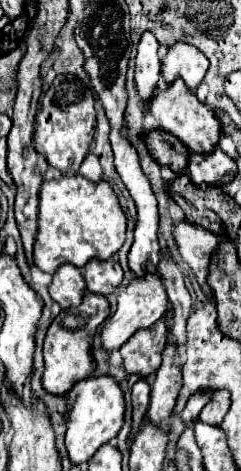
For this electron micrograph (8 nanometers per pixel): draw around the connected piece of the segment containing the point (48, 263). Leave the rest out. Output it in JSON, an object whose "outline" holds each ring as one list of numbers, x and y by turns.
{"outline":[[65,176,61,180,43,182,39,198,39,232,33,256,35,266,51,274,61,264,83,266,87,290,109,296,123,282,123,270,111,256,119,252,125,242,125,214,111,186,105,180,91,182,83,176]]}

